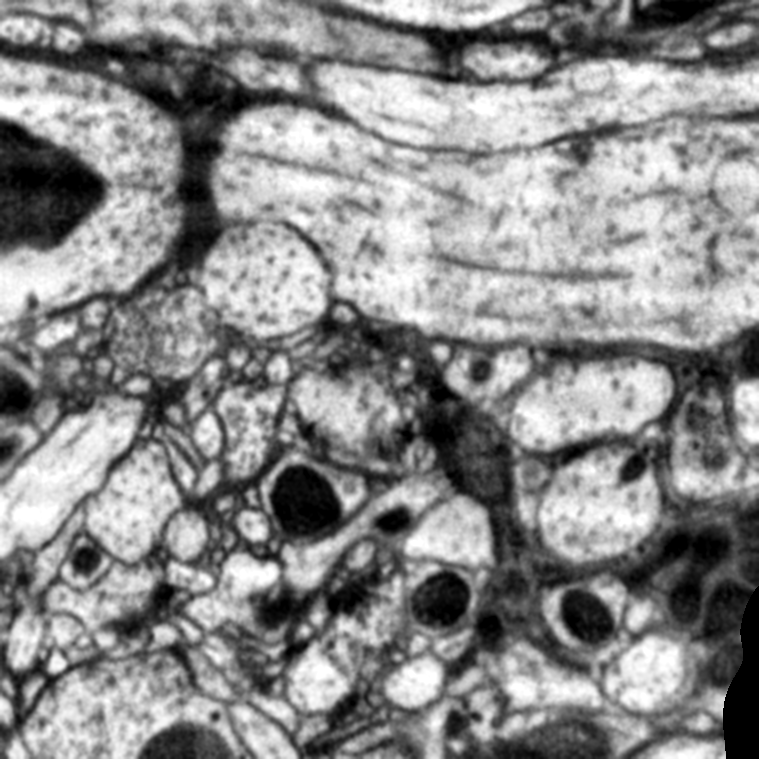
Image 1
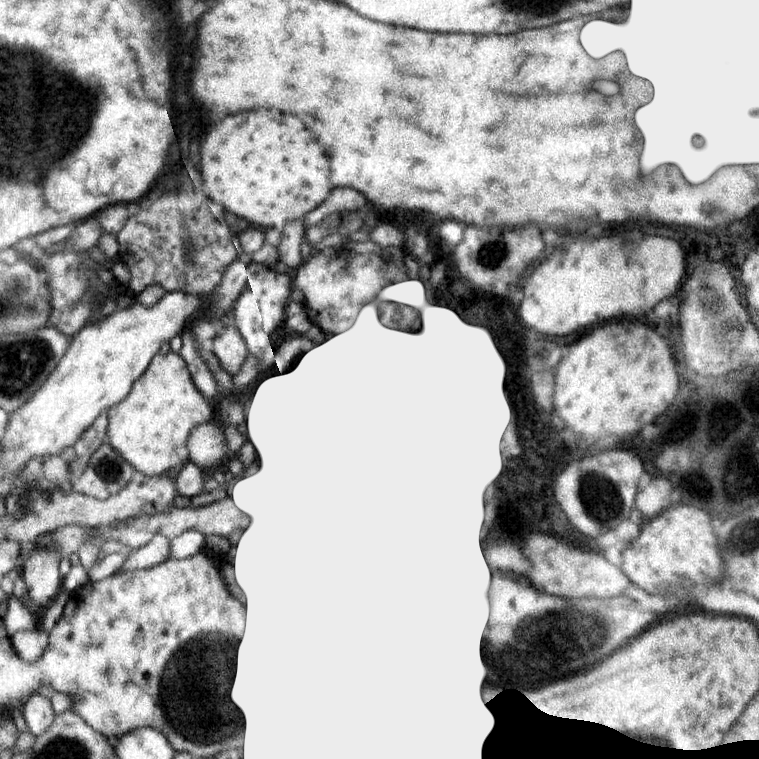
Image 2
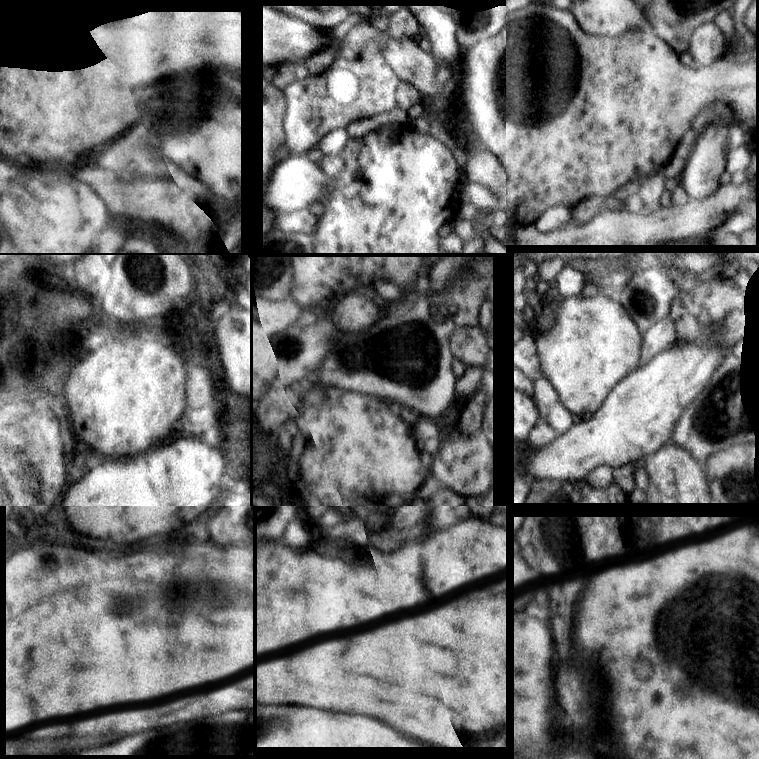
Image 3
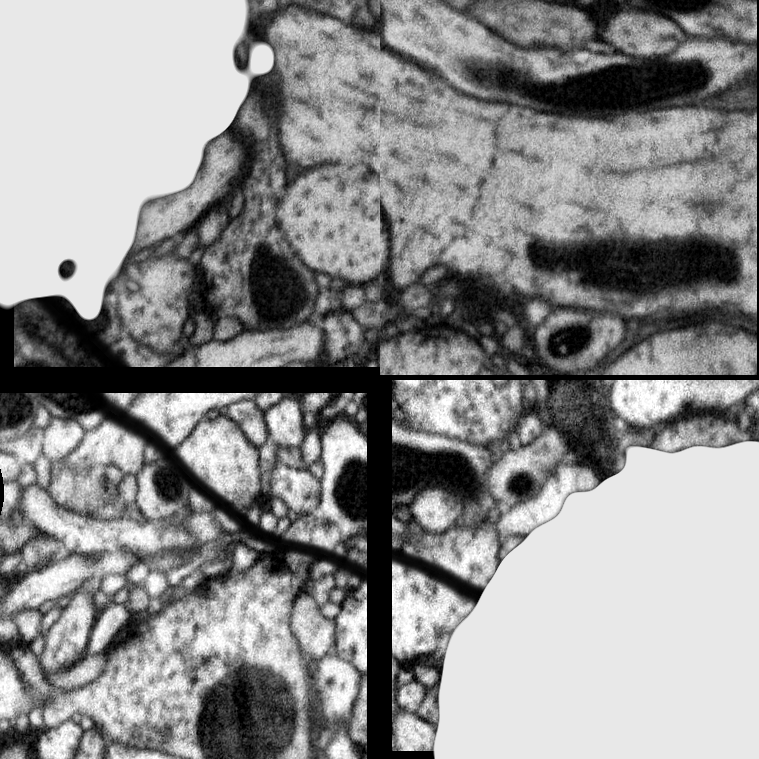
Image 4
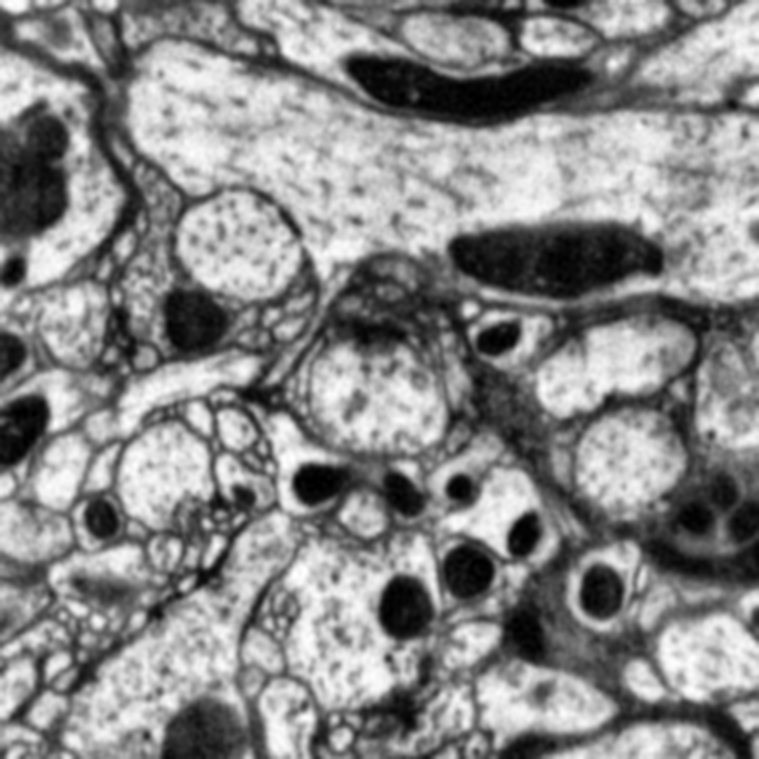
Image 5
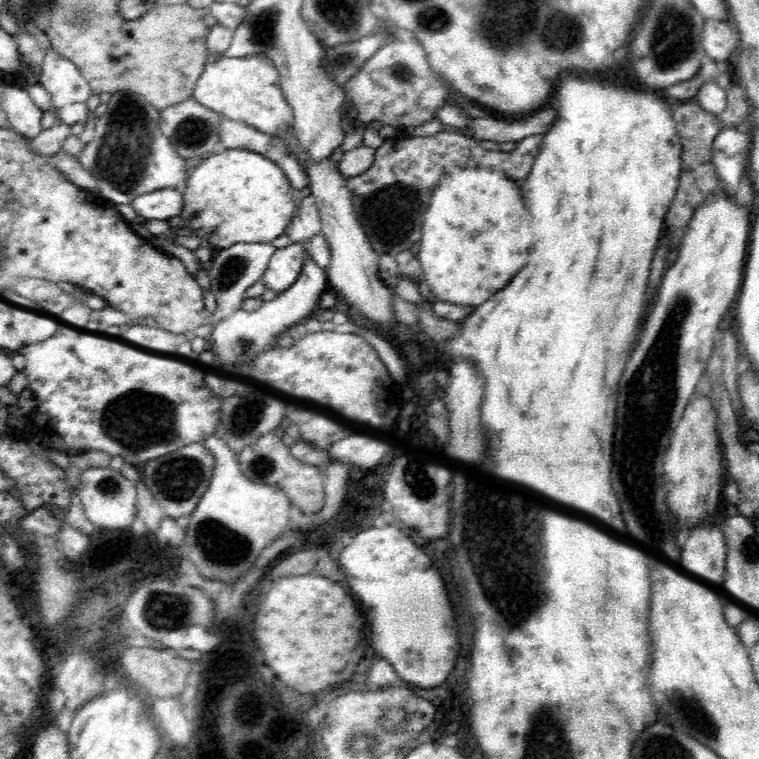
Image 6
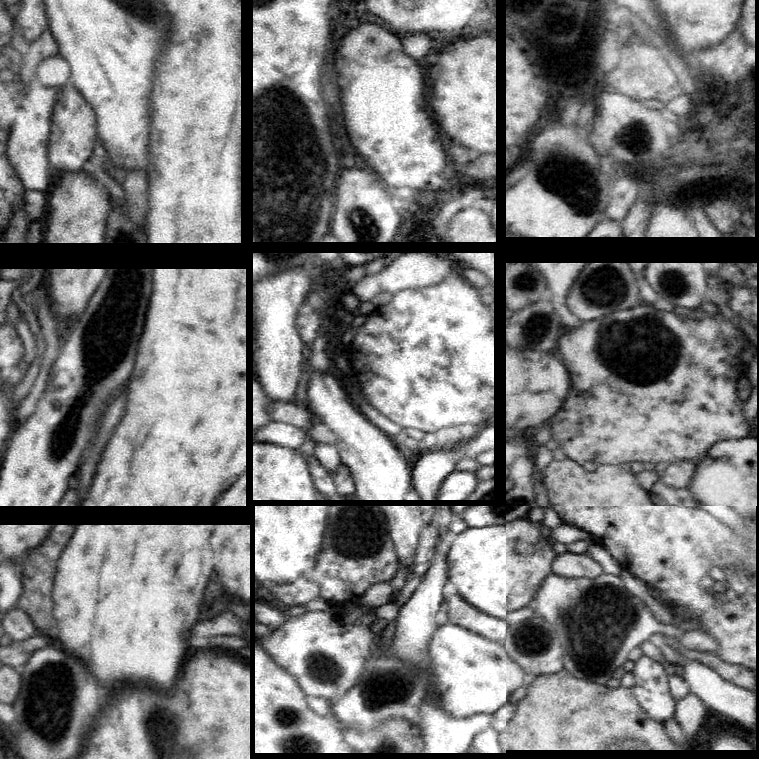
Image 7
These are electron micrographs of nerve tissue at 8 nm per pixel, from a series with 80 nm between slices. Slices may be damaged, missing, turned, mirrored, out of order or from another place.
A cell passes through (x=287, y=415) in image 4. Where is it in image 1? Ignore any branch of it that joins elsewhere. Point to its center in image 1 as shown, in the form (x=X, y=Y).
(x=208, y=434)

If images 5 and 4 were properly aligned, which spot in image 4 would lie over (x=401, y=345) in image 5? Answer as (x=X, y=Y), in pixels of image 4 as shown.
(x=472, y=343)

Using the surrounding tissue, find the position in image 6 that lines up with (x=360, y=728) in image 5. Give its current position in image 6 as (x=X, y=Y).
(x=14, y=384)

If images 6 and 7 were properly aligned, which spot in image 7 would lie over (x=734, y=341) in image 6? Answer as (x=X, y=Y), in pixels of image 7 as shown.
(x=17, y=390)

